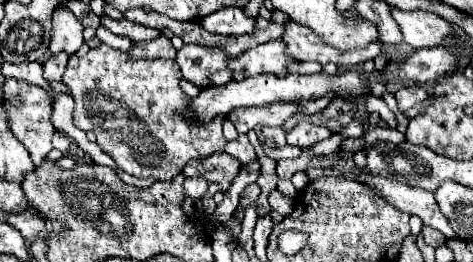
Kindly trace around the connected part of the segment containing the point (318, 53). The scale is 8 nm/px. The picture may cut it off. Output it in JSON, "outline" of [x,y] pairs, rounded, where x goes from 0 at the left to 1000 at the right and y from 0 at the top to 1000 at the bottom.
{"outline":[[[609,84],[605,122],[596,137],[609,168],[605,198],[622,214],[626,229],[660,229],[660,237],[706,237],[715,252],[753,252],[774,237],[778,221],[791,221],[808,198],[808,160],[782,160],[774,183],[748,183],[748,191],[719,191],[702,168],[689,168],[668,122],[655,122],[655,107],[638,92]]]}

